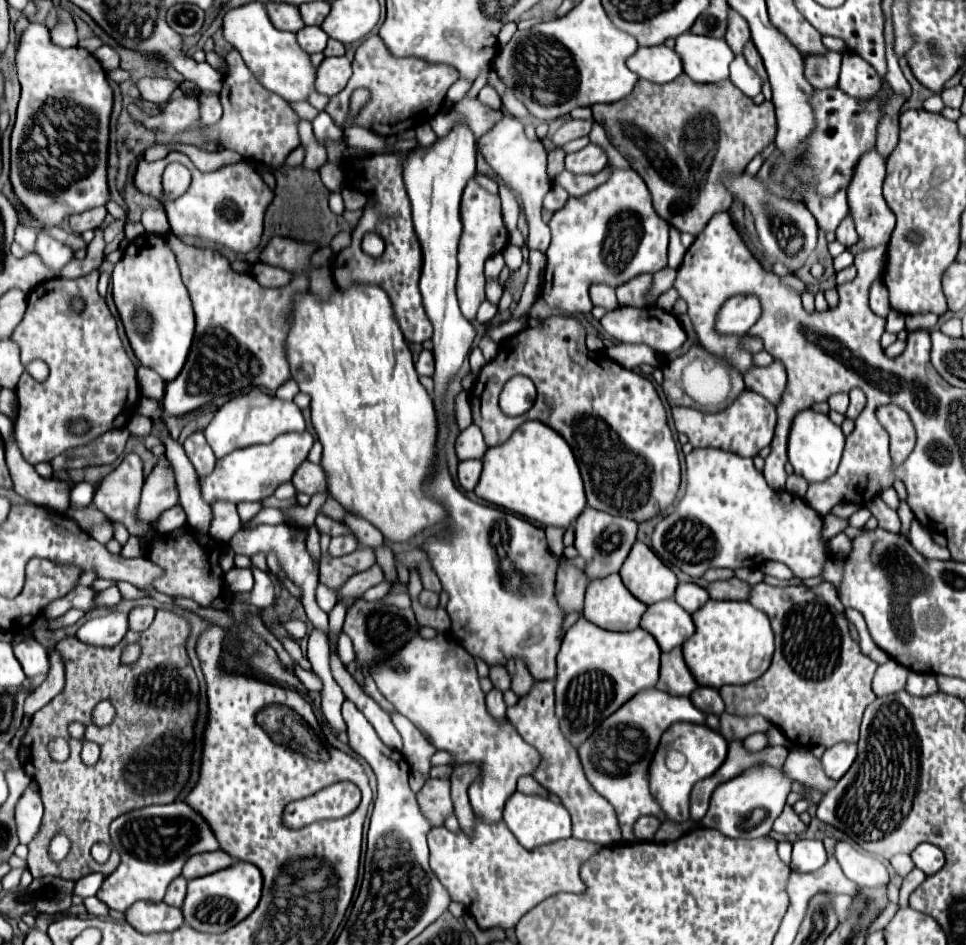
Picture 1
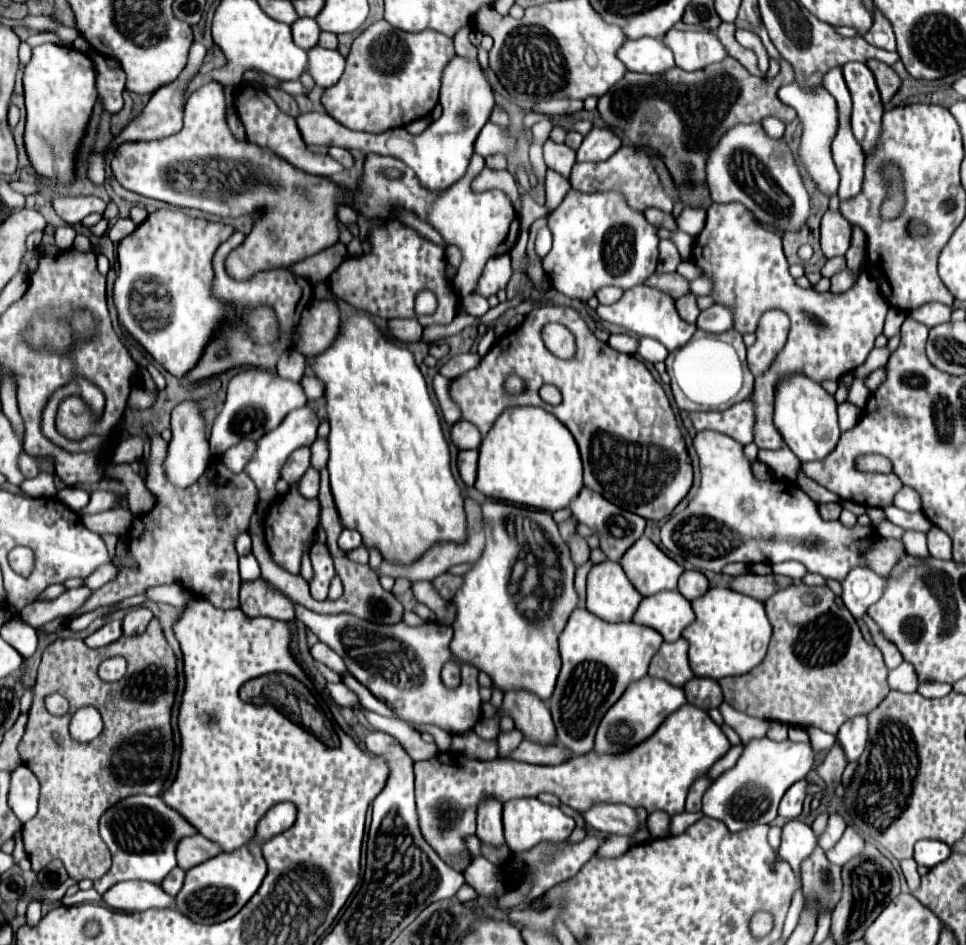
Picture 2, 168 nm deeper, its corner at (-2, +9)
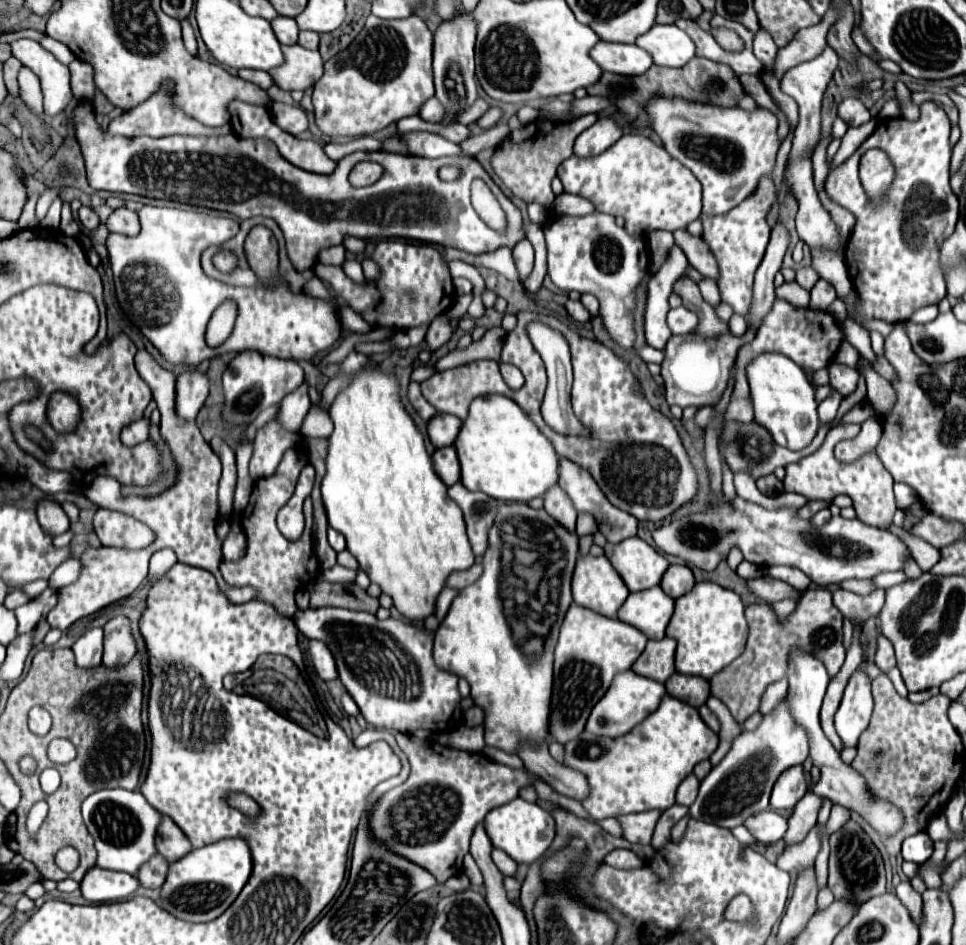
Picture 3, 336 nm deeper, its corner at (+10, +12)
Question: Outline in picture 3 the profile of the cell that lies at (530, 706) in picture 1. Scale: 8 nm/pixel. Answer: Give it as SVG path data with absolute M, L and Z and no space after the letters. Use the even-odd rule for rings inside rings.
M646 811L646 813L630 813L630 815L618 815L614 817L622 827L622 837L630 843L650 845L654 825L660 819L662 811Z

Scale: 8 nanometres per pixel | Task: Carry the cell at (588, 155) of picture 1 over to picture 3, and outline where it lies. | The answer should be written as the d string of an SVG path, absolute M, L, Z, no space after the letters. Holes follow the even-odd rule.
M600 117L592 127L582 131L574 143L574 155L594 157L606 151L622 137L622 129L608 117Z

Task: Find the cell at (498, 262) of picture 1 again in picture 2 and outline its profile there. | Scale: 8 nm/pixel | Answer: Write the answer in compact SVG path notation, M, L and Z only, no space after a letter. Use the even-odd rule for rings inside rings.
M508 254L494 256L494 258L490 258L490 260L486 262L486 266L484 266L484 270L482 270L482 276L478 278L478 284L476 284L474 292L488 298L488 296L496 294L498 290L506 288L510 276L512 276L510 256L508 256Z

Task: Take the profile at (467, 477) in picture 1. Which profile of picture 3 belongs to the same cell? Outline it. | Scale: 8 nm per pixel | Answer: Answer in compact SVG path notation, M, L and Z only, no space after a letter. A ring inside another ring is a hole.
M454 447L436 449L432 459L434 459L434 469L438 471L438 477L448 487L460 481L460 461L458 461L458 453Z

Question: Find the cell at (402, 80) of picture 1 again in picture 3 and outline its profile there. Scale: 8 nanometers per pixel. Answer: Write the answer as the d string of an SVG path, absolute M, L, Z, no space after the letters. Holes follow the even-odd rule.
M418 15L400 21L366 23L366 31L370 37L362 37L360 31L344 51L326 61L324 75L314 85L316 125L326 135L370 135L402 117L418 115L422 103L434 95L434 35Z

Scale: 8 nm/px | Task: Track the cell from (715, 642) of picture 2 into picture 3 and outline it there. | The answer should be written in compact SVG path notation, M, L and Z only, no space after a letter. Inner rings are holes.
M712 581L696 583L694 589L676 599L676 611L666 631L678 641L676 671L682 675L698 675L710 679L742 655L748 639L748 623L744 617L744 603L740 595L720 587Z

